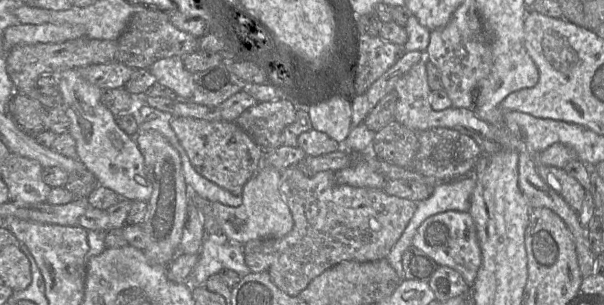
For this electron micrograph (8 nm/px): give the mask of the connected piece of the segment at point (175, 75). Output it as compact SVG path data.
M181 57L157 60L149 68L157 82L176 93L178 99L190 101L193 93L193 74L188 72Z

